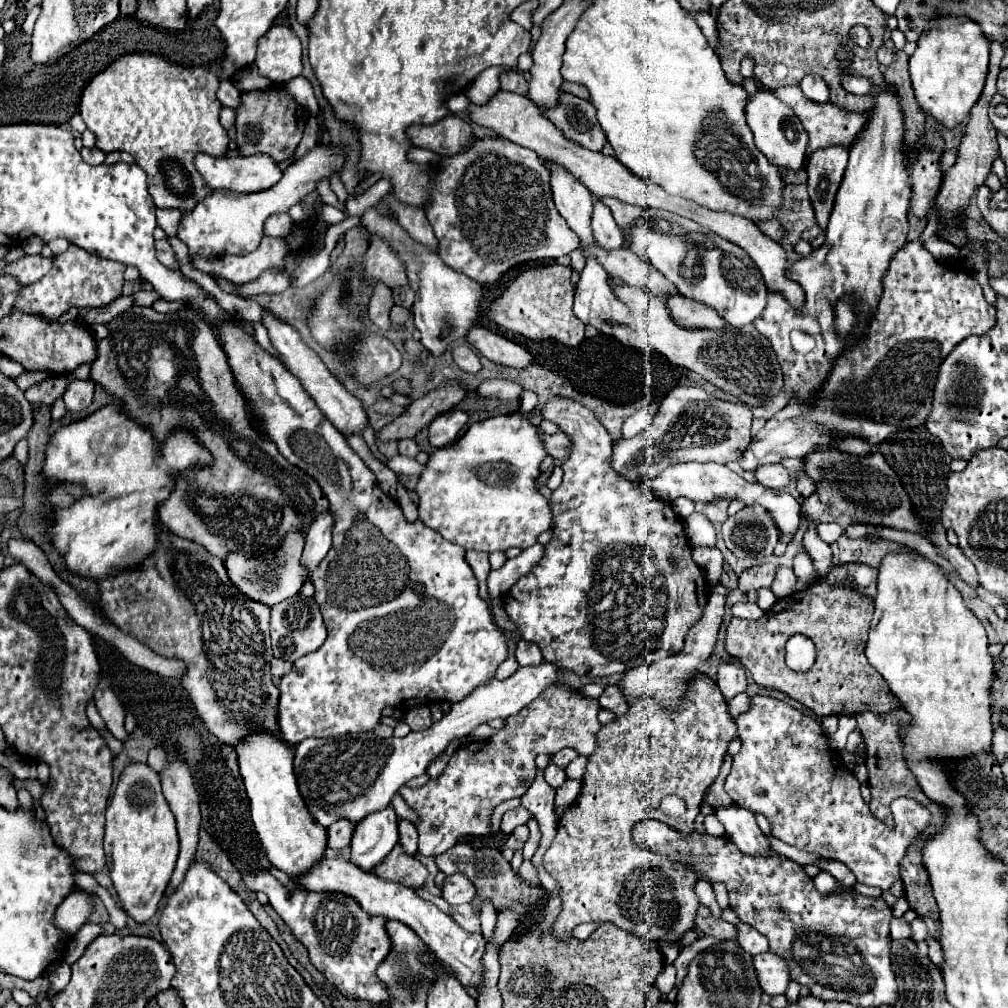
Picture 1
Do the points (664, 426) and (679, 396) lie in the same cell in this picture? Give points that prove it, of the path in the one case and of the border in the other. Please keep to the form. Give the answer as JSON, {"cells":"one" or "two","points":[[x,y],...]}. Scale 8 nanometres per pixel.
{"cells":"one","points":[[684,400]]}

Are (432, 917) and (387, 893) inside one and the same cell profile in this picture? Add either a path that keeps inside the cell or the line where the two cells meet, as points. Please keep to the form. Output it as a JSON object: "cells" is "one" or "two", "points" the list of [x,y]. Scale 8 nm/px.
{"cells":"one","points":[[410,906],[394,901]]}

